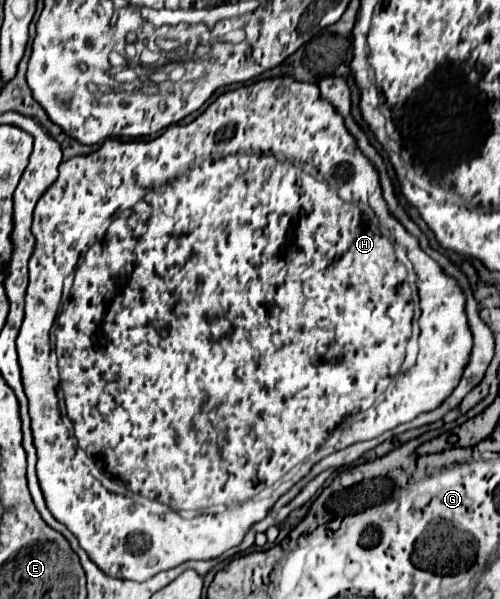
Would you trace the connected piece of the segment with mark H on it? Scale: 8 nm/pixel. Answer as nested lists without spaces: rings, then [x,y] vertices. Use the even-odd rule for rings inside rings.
[[[272,77],[272,79],[262,79],[262,81],[256,81],[256,83],[252,83],[252,85],[246,85],[246,87],[238,87],[238,89],[234,89],[234,91],[226,91],[226,93],[222,93],[222,95],[220,95],[220,97],[218,97],[218,99],[216,99],[216,101],[214,101],[214,103],[212,103],[212,105],[210,105],[210,107],[208,107],[208,109],[206,109],[206,111],[204,111],[204,113],[202,113],[202,115],[198,115],[198,117],[196,117],[196,119],[194,119],[194,121],[192,121],[192,123],[188,123],[188,125],[176,125],[176,127],[168,127],[168,129],[166,129],[166,131],[164,131],[164,133],[162,133],[162,135],[160,135],[160,137],[156,137],[156,139],[154,139],[154,141],[148,141],[148,143],[140,143],[140,141],[106,141],[106,143],[104,143],[104,145],[102,145],[102,147],[100,147],[100,149],[98,149],[98,151],[94,151],[94,153],[90,153],[90,155],[88,155],[88,159],[90,159],[90,161],[88,161],[88,165],[86,165],[86,155],[78,155],[78,157],[72,157],[72,159],[68,159],[68,161],[64,161],[64,163],[62,163],[62,167],[60,167],[60,175],[58,175],[58,179],[56,179],[56,183],[54,183],[54,187],[50,187],[50,191],[46,191],[46,195],[42,195],[42,199],[40,199],[40,201],[38,201],[38,205],[36,205],[36,209],[34,209],[34,223],[32,223],[32,233],[34,233],[34,237],[36,237],[36,245],[34,245],[34,253],[32,253],[32,257],[30,257],[30,285],[28,285],[28,291],[26,291],[26,309],[24,309],[24,323],[22,323],[22,329],[20,329],[20,333],[18,333],[18,343],[16,343],[16,351],[18,351],[18,359],[20,359],[20,365],[22,365],[22,383],[24,383],[24,393],[26,393],[26,397],[28,397],[28,405],[30,405],[30,419],[32,419],[32,433],[34,433],[34,447],[36,447],[36,453],[38,453],[38,463],[36,463],[36,471],[38,471],[38,481],[40,481],[40,489],[42,489],[42,493],[44,493],[44,499],[46,499],[46,505],[48,505],[48,509],[50,509],[50,511],[52,511],[52,515],[54,515],[54,517],[56,517],[56,519],[58,519],[58,521],[62,521],[62,523],[64,523],[64,525],[66,525],[66,527],[68,527],[68,529],[70,529],[70,531],[72,531],[72,533],[74,533],[74,535],[76,535],[76,539],[78,539],[78,541],[80,541],[80,547],[82,547],[82,549],[84,549],[84,551],[86,551],[86,553],[88,553],[88,557],[90,557],[90,559],[92,559],[92,561],[94,561],[94,563],[96,563],[96,565],[98,565],[98,569],[100,569],[100,571],[102,571],[102,573],[106,573],[106,575],[110,575],[110,577],[118,577],[118,579],[130,579],[130,581],[146,581],[146,579],[150,579],[150,577],[154,577],[154,575],[158,575],[158,573],[162,573],[162,571],[168,571],[168,569],[172,569],[172,567],[178,567],[178,565],[182,565],[182,563],[186,563],[186,561],[194,561],[194,559],[204,559],[204,561],[206,561],[206,559],[216,559],[216,557],[220,557],[220,555],[222,555],[222,553],[224,553],[224,551],[228,551],[228,549],[232,549],[232,547],[236,547],[236,545],[240,545],[240,543],[242,543],[242,541],[244,541],[244,535],[246,535],[246,533],[248,533],[248,529],[250,529],[250,527],[252,527],[252,523],[256,523],[256,521],[260,521],[260,519],[264,519],[264,517],[266,517],[266,515],[268,515],[268,511],[270,511],[270,509],[272,509],[272,507],[274,507],[274,503],[276,503],[276,499],[278,499],[278,497],[280,497],[280,495],[284,495],[284,493],[286,493],[286,491],[288,491],[288,489],[290,489],[290,487],[292,487],[292,485],[296,485],[296,483],[298,483],[298,481],[299,481],[299,480],[300,480],[300,479],[302,479],[302,477],[306,477],[306,475],[308,475],[308,473],[310,473],[310,469],[312,469],[312,465],[315,465],[315,464],[316,464],[316,463],[318,463],[318,461],[320,461],[320,460],[322,460],[322,457],[326,457],[326,455],[330,455],[330,453],[334,453],[334,451],[340,451],[340,449],[346,449],[346,447],[350,447],[350,445],[354,445],[354,443],[358,443],[358,441],[366,441],[366,439],[374,439],[374,437],[378,437],[378,435],[382,435],[382,433],[384,433],[384,431],[390,431],[390,429],[394,429],[394,427],[396,427],[396,425],[400,425],[400,423],[408,423],[408,421],[412,421],[412,419],[416,419],[416,417],[418,417],[418,415],[422,415],[422,413],[428,413],[428,411],[434,411],[434,409],[436,409],[436,407],[440,407],[440,405],[442,405],[442,403],[444,403],[444,401],[446,401],[446,399],[448,399],[448,397],[450,397],[450,393],[452,393],[452,391],[454,391],[454,387],[456,387],[456,385],[458,385],[458,381],[460,381],[460,377],[462,377],[462,371],[464,371],[464,369],[466,369],[466,365],[468,365],[468,361],[470,361],[470,353],[472,353],[472,345],[474,345],[474,341],[472,341],[472,331],[470,331],[470,325],[468,325],[468,317],[466,317],[466,295],[464,295],[464,291],[462,291],[462,289],[460,289],[460,287],[458,287],[458,283],[456,283],[456,279],[452,279],[452,277],[450,277],[450,275],[444,275],[444,271],[442,271],[442,267],[440,267],[440,265],[438,265],[438,263],[436,263],[436,261],[434,261],[434,259],[432,259],[432,257],[428,257],[428,255],[426,255],[426,253],[424,253],[424,251],[422,251],[422,249],[420,249],[420,245],[418,245],[418,239],[416,239],[416,237],[414,237],[414,235],[410,235],[410,233],[408,233],[408,231],[406,231],[406,229],[404,229],[404,225],[402,225],[402,223],[400,223],[400,221],[398,221],[398,219],[396,219],[396,217],[394,217],[394,215],[392,215],[392,213],[390,213],[390,211],[388,211],[388,205],[386,205],[386,201],[384,201],[384,197],[382,197],[382,187],[380,187],[380,175],[378,175],[378,169],[376,169],[376,167],[374,167],[374,163],[372,163],[372,161],[370,161],[370,159],[368,159],[368,157],[366,157],[366,155],[362,155],[362,151],[360,151],[360,149],[358,149],[358,145],[356,145],[356,139],[354,139],[354,137],[352,137],[352,135],[350,135],[350,133],[348,133],[348,129],[346,129],[346,125],[344,125],[344,117],[342,117],[342,115],[340,115],[340,113],[338,113],[338,111],[336,111],[336,109],[334,109],[334,105],[330,105],[330,103],[328,103],[328,101],[324,101],[324,99],[322,99],[322,97],[320,97],[320,89],[318,89],[318,85],[316,85],[316,83],[304,83],[304,81],[296,81],[296,79],[292,79],[292,77]],[[85,251],[86,251],[86,255],[84,255],[84,259],[82,259],[82,263],[80,263],[80,265],[78,265],[78,259],[80,259],[80,253],[82,253],[82,252],[85,252]],[[70,273],[74,273],[74,275],[76,275],[76,277],[74,277],[74,285],[72,285],[72,293],[70,293],[70,295],[72,295],[72,297],[70,297],[70,303],[66,303],[66,305],[64,305],[64,311],[62,311],[62,313],[60,313],[60,315],[58,315],[58,313],[56,313],[56,311],[58,311],[58,303],[60,303],[60,299],[62,299],[62,281],[64,281],[64,279],[66,279],[66,277],[68,277],[68,275],[70,275]],[[415,319],[416,319],[416,321],[417,321],[417,322],[418,322],[418,324],[419,324],[419,328],[420,328],[420,333],[419,333],[419,336],[418,336],[418,344],[419,344],[419,353],[418,353],[418,355],[417,355],[417,359],[416,359],[416,365],[414,365],[414,366],[413,366],[413,367],[412,367],[412,369],[410,369],[410,371],[408,371],[408,373],[404,373],[404,377],[402,377],[402,383],[396,383],[396,387],[394,387],[394,391],[392,391],[392,393],[390,393],[390,397],[386,397],[386,399],[384,399],[384,401],[378,401],[378,399],[380,399],[380,397],[382,397],[382,395],[384,395],[384,391],[386,391],[386,389],[388,389],[388,385],[390,385],[390,383],[394,383],[394,381],[396,381],[396,377],[398,377],[398,375],[400,375],[400,367],[402,367],[402,361],[404,361],[404,351],[406,351],[406,343],[408,343],[408,339],[410,339],[410,335],[412,335],[412,321],[414,321],[414,320],[415,320]],[[50,333],[56,333],[56,355],[58,355],[58,371],[60,371],[60,391],[62,391],[62,397],[64,397],[64,403],[66,403],[66,415],[68,415],[68,419],[70,419],[70,421],[72,421],[72,425],[74,425],[74,435],[76,435],[76,439],[78,439],[78,443],[74,443],[74,435],[70,435],[70,425],[68,425],[68,423],[66,423],[66,418],[65,418],[65,417],[63,417],[63,416],[64,416],[64,415],[65,415],[65,408],[64,408],[64,407],[63,407],[63,405],[62,405],[62,402],[60,402],[60,399],[59,399],[59,396],[58,396],[58,387],[54,387],[54,381],[52,381],[52,377],[50,377],[50,367],[48,367],[48,353],[50,353],[50,351],[48,351],[48,349],[50,349]],[[94,463],[102,463],[102,467],[100,467],[100,465],[98,465],[98,471],[100,471],[100,473],[98,473],[98,483],[96,483],[96,481],[94,481],[94,479],[90,479],[90,471],[94,471]],[[106,471],[108,471],[108,479],[110,479],[110,483],[112,483],[112,485],[110,485],[110,487],[114,487],[114,489],[106,489],[106,485],[104,485],[104,483],[102,483],[102,481],[100,481],[100,479],[102,479],[102,475],[106,475]]]

